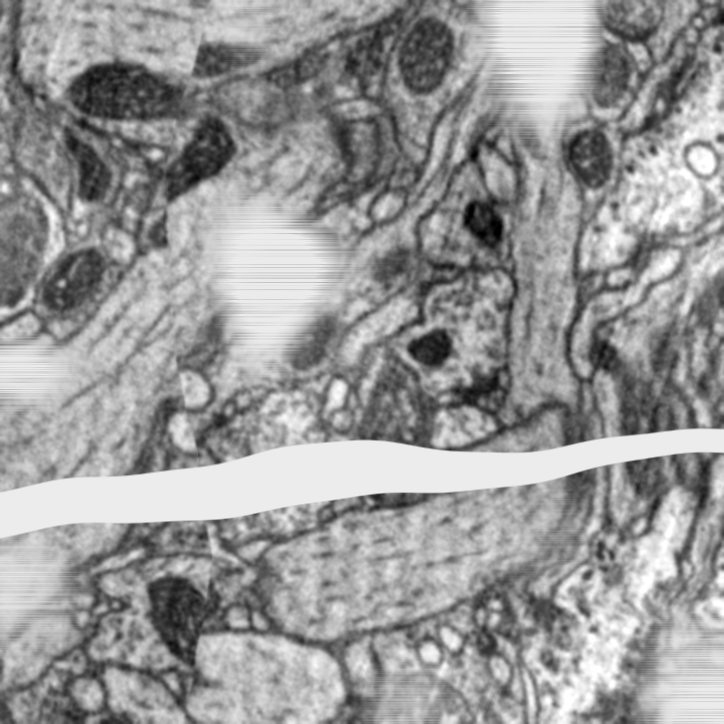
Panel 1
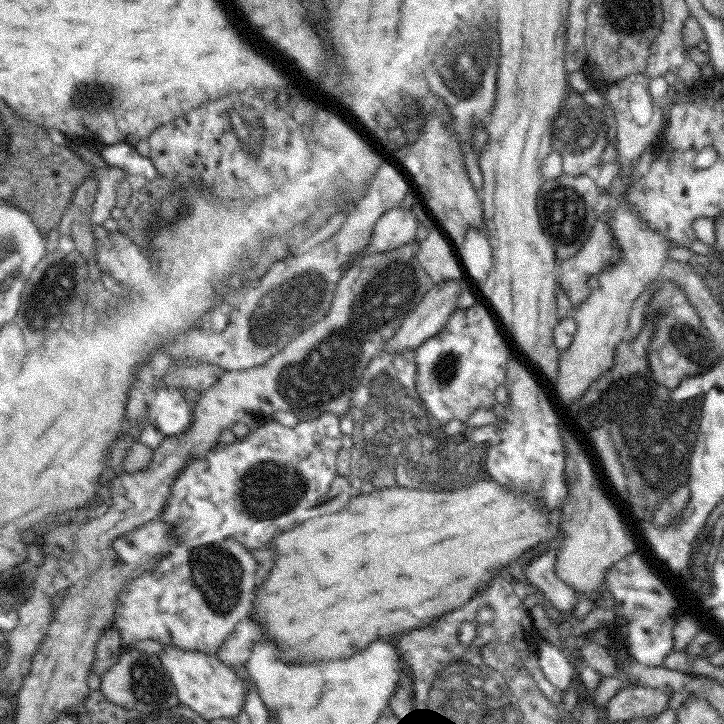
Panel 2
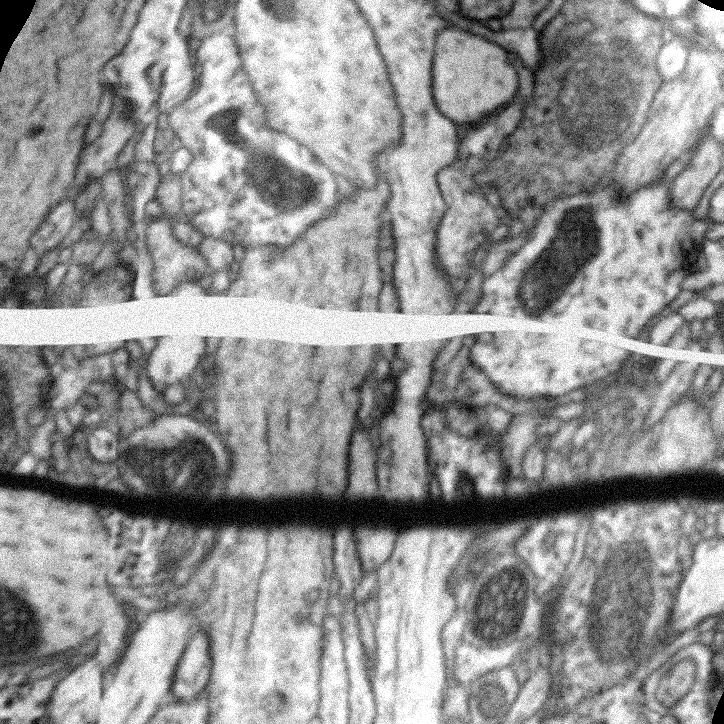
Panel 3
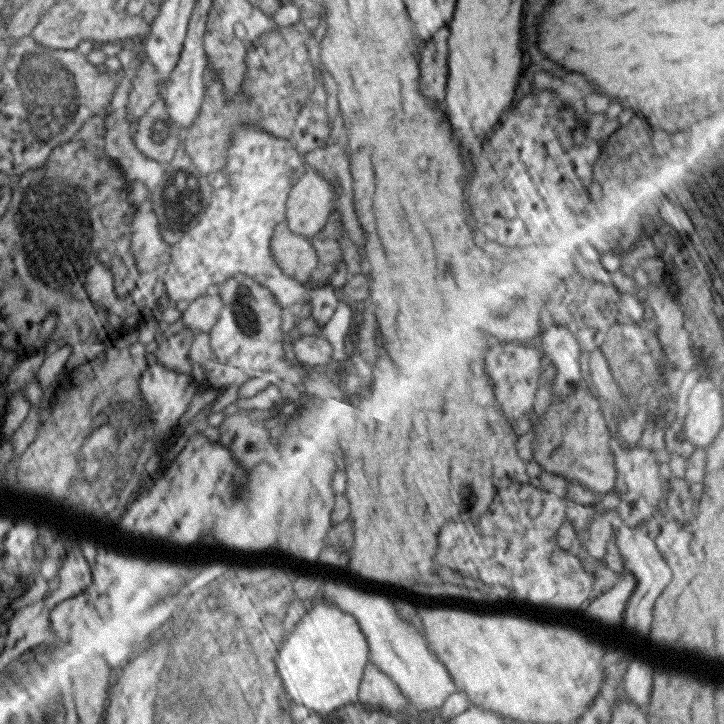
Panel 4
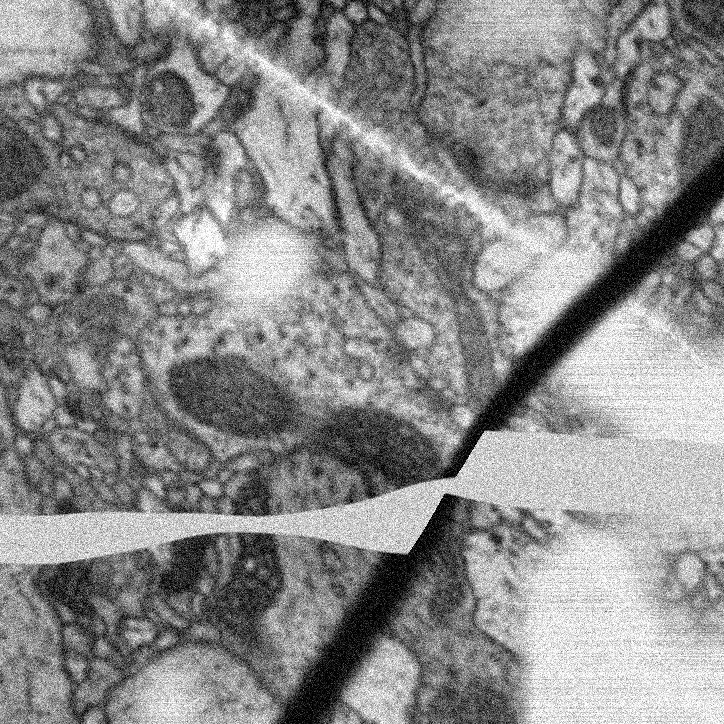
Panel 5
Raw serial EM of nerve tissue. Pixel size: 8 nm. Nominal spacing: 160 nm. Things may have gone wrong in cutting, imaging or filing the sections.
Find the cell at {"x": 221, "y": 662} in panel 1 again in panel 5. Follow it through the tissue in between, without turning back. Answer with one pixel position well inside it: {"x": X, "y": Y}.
{"x": 372, "y": 672}

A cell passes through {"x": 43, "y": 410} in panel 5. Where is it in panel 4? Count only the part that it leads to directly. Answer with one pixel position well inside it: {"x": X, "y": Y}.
{"x": 704, "y": 404}

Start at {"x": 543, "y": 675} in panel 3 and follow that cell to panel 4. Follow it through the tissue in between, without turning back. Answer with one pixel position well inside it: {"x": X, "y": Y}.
{"x": 145, "y": 93}

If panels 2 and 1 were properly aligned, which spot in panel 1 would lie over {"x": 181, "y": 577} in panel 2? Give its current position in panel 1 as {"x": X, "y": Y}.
{"x": 148, "y": 627}

